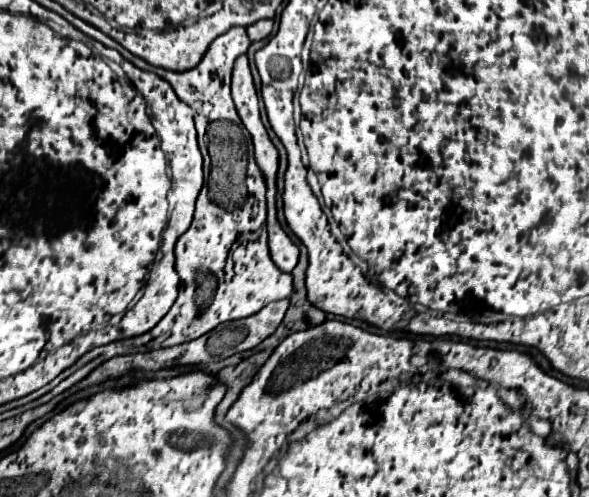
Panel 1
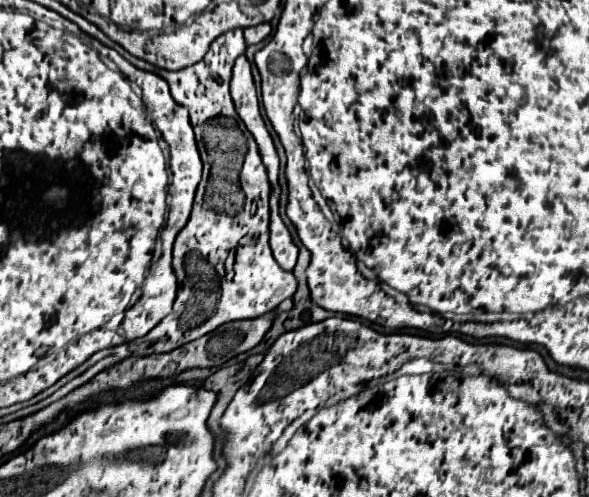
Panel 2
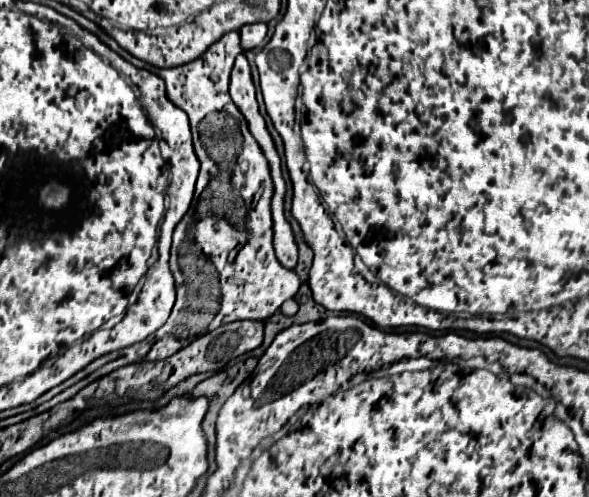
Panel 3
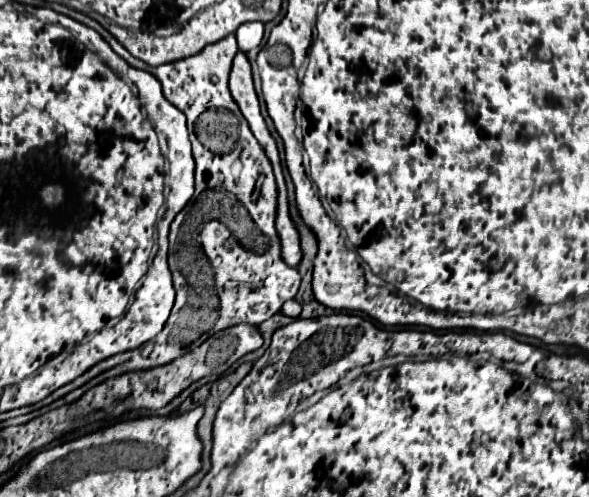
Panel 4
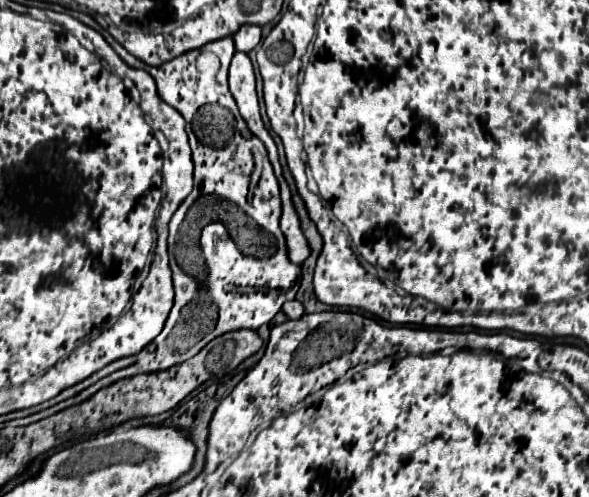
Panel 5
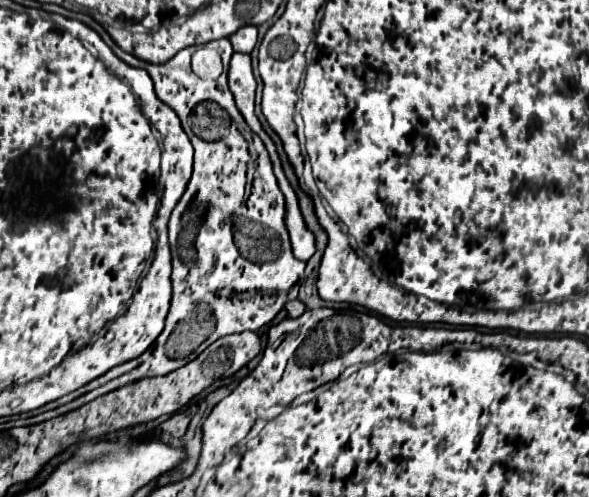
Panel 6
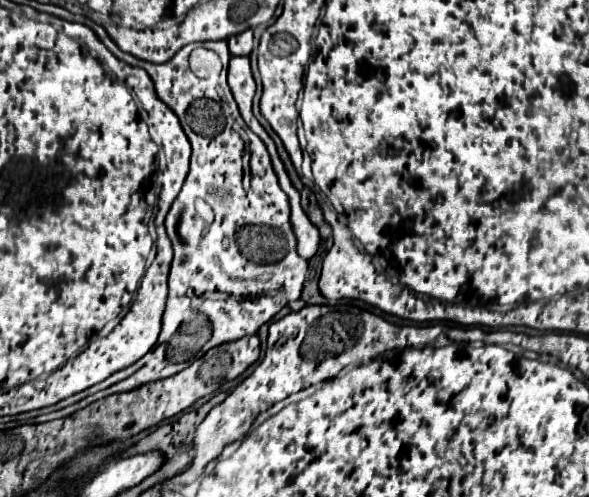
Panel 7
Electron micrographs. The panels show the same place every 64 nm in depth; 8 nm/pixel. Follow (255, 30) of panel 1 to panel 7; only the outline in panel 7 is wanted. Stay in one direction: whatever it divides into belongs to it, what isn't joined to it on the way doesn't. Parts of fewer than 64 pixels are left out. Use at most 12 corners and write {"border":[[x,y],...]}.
{"border":[[252,30],[228,38],[232,54],[248,56],[254,46]]}

